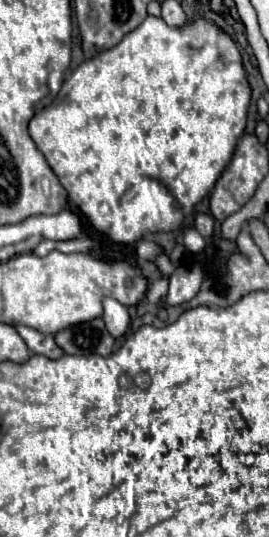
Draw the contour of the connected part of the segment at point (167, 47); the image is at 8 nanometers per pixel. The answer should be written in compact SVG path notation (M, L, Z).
M148 16L136 30L132 30L130 34L126 34L126 38L116 44L110 50L100 52L96 58L82 62L72 76L64 82L60 94L56 96L56 100L40 110L32 120L30 120L30 136L36 142L38 150L46 156L50 168L54 170L54 174L60 178L60 184L66 188L68 198L78 206L78 210L88 218L90 226L104 234L110 242L116 244L134 244L136 240L140 240L146 234L156 234L156 232L168 232L180 226L182 218L186 214L190 214L194 210L194 206L206 198L210 194L210 190L214 188L218 176L224 172L224 168L228 166L236 142L242 136L244 128L246 128L246 114L248 114L248 104L250 104L250 84L242 66L242 56L236 48L236 42L232 40L232 36L222 30L220 26L216 26L212 20L206 20L204 16L196 16L196 20L190 20L186 26L174 28L168 26L162 18L156 16Z

